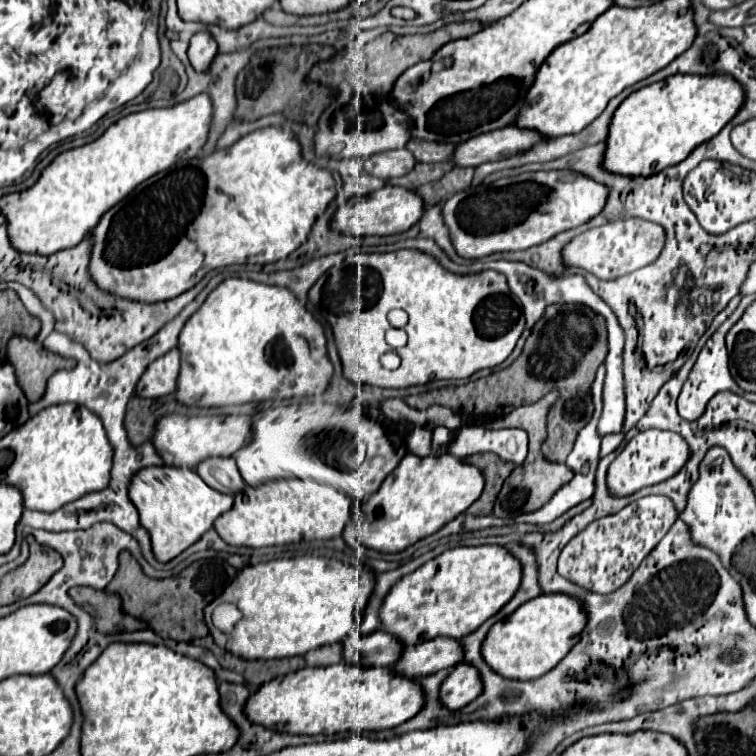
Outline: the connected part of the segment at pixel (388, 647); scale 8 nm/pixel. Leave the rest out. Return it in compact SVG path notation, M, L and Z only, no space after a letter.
M378 630L378 632L372 632L370 634L370 644L366 644L366 636L362 636L362 650L354 648L354 646L348 646L348 654L354 656L354 664L364 664L364 666L392 666L398 658L400 658L400 652L402 652L402 644Z

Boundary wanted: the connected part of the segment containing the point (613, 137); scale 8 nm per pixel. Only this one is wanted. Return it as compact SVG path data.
M676 74L632 92L612 114L604 170L622 176L652 176L684 160L698 144L716 136L742 108L744 90L732 76Z

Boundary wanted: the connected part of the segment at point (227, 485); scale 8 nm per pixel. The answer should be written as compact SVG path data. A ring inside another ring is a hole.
M208 458L198 464L196 472L202 476L204 482L210 484L210 488L234 496L236 492L244 490L244 480L238 472L238 466L234 458Z

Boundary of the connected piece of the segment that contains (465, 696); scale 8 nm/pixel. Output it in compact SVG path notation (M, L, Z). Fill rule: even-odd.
M458 664L440 686L440 702L456 712L482 694L482 682L476 668L470 664Z

